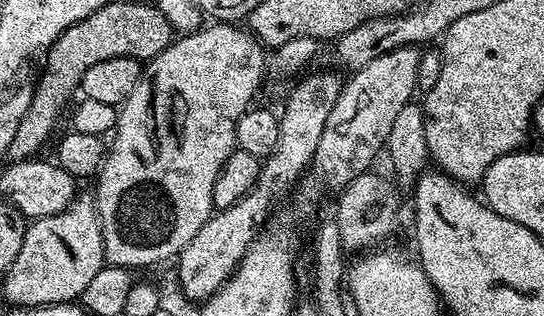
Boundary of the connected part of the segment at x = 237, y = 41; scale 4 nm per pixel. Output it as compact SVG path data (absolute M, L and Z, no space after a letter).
M211 23L196 29L193 33L176 36L171 45L165 47L165 51L161 51L146 62L143 77L137 83L137 87L133 87L131 94L123 100L122 105L118 106L113 136L110 138L112 141L109 141L109 148L106 150L97 180L94 182L96 185L93 200L95 209L99 212L103 255L110 264L117 265L120 269L136 271L135 269L141 268L142 265L155 265L158 261L169 260L170 257L171 260L178 258L179 252L191 242L193 235L197 235L197 231L205 227L212 213L216 212L213 203L213 187L217 183L217 175L221 175L229 155L237 148L235 143L237 119L241 119L241 115L252 108L254 101L251 100L254 99L255 91L263 81L263 72L266 69L269 69L269 57L264 46L259 44L254 33L235 23Z

